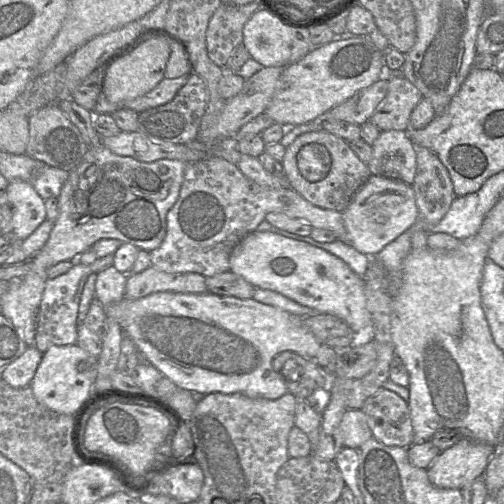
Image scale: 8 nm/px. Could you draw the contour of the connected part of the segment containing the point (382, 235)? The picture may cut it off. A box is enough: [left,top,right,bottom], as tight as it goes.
[342,175,419,257]

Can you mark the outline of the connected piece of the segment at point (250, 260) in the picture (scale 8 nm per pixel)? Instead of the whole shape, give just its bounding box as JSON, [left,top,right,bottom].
[229,230,371,334]

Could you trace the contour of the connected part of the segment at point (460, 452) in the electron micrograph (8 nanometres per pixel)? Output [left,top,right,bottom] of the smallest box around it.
[427,438,493,489]

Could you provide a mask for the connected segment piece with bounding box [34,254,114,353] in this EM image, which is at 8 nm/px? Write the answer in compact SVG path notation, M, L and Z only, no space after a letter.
M109 254L107 256L97 258L89 265L77 262L66 273L46 281L37 311L36 334L34 338L34 346L40 352L46 352L51 346L65 346L76 343L78 334L78 308L86 279L90 274L98 274L112 266L113 261L114 254Z

